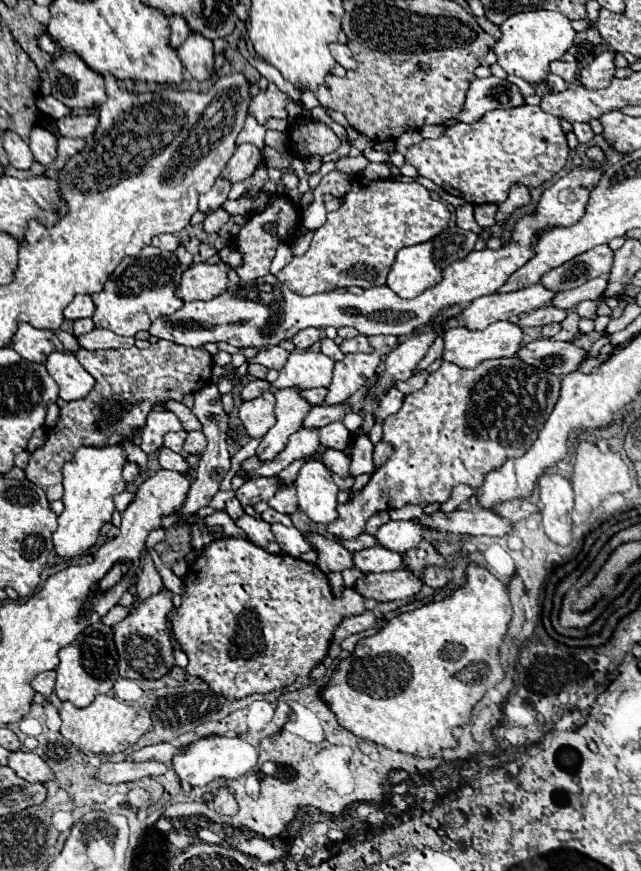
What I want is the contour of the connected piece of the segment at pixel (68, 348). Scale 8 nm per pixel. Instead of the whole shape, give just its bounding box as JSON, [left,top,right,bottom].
[57,332,79,354]

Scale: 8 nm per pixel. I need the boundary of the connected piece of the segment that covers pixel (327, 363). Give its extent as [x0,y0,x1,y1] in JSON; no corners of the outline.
[273,350,333,388]

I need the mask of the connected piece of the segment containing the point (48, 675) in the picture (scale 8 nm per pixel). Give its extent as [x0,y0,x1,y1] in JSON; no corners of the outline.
[31,670,55,696]

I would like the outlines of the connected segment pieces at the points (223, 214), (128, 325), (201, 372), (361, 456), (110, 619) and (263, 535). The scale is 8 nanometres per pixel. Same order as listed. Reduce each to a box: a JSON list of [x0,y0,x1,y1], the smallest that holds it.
[[203,208,229,232],[93,246,185,336],[25,342,213,502],[351,434,375,476],[103,606,129,626],[235,516,273,548]]

